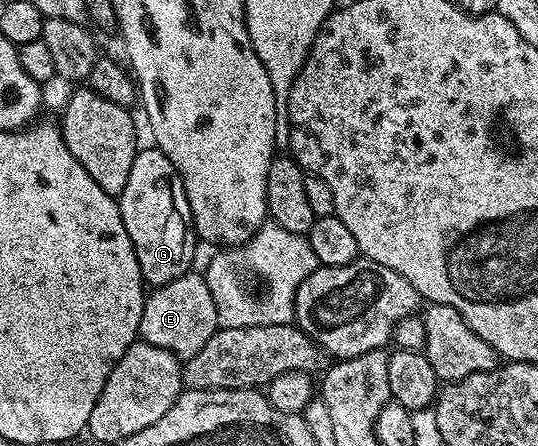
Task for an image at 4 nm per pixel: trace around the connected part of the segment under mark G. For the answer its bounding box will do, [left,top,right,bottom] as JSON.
[116,145,199,288]

